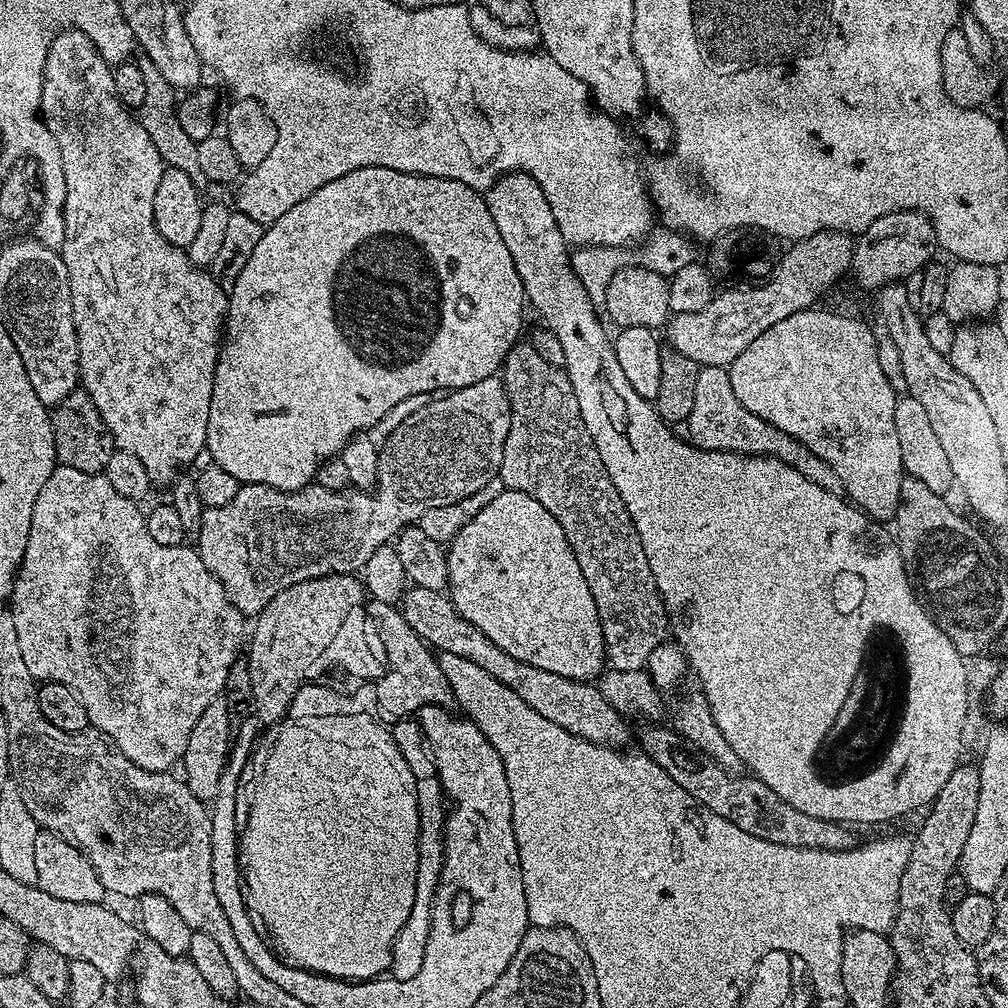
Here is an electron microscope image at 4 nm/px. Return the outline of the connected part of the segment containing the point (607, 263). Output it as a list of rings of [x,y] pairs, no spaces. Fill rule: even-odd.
[[[658,226],[644,238],[643,242],[633,246],[598,247],[588,245],[584,248],[576,248],[571,253],[571,266],[575,276],[582,282],[591,304],[600,310],[603,309],[606,302],[606,290],[609,288],[610,279],[614,278],[614,274],[618,270],[628,267],[646,268],[662,277],[670,278],[683,267],[697,263],[698,256],[696,256],[695,246],[697,247],[695,241],[687,235],[675,229]]]

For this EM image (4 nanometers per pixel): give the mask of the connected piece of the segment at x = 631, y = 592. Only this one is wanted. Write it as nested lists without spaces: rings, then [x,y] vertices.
[[[582,416],[578,417],[578,422],[578,434],[582,434],[578,460],[572,468],[572,478],[564,478],[562,482],[566,484],[566,492],[562,494],[564,500],[560,508],[550,508],[549,511],[562,526],[590,594],[594,597],[599,621],[602,622],[605,659],[609,667],[640,670],[647,665],[654,647],[667,637],[667,612],[633,519],[606,474],[605,464],[586,430]]]

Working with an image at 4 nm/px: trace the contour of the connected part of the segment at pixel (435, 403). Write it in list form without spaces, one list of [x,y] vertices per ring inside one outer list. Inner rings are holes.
[[[499,375],[437,395],[422,410],[410,414],[387,433],[384,444],[379,447],[374,494],[368,490],[335,492],[315,482],[296,492],[283,492],[265,484],[246,484],[238,490],[240,520],[232,520],[230,502],[205,508],[196,541],[197,552],[203,565],[222,582],[232,605],[245,618],[255,618],[282,590],[323,576],[359,573],[374,550],[395,541],[401,530],[415,525],[426,510],[450,506],[462,502],[462,498],[470,498],[470,494],[478,494],[486,482],[500,475],[503,442],[511,421],[510,402]]]

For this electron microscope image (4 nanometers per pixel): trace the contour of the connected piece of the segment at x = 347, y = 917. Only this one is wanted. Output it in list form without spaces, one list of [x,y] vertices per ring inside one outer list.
[[[330,686],[327,690],[320,690],[320,698],[314,698],[312,700],[312,694],[294,694],[294,698],[290,702],[288,712],[280,719],[279,724],[275,725],[273,736],[268,736],[259,741],[258,747],[253,751],[250,757],[250,767],[247,769],[246,775],[242,780],[242,804],[248,807],[248,813],[243,813],[242,827],[240,830],[240,879],[244,886],[244,901],[248,907],[248,917],[250,922],[254,922],[254,930],[258,930],[258,934],[264,943],[281,958],[286,958],[287,963],[298,967],[306,968],[309,972],[319,972],[322,976],[331,976],[337,980],[346,980],[349,982],[359,982],[362,980],[371,980],[379,977],[381,974],[389,971],[392,963],[392,947],[394,942],[398,938],[398,934],[402,930],[402,926],[406,926],[406,918],[410,918],[412,913],[412,907],[414,906],[414,894],[416,893],[416,871],[418,870],[418,798],[416,797],[416,779],[414,774],[410,770],[410,766],[406,762],[406,758],[402,758],[402,750],[398,750],[398,746],[394,742],[391,731],[375,715],[372,715],[368,720],[364,722],[358,722],[354,728],[344,728],[344,730],[350,730],[346,734],[342,734],[342,728],[340,732],[334,732],[334,722],[338,722],[338,716],[340,716],[340,722],[342,720],[342,714],[334,714],[334,712],[340,712],[340,710],[346,710],[350,708],[350,704],[346,702],[346,694],[343,698],[338,698],[338,690],[335,694],[330,694]]]

